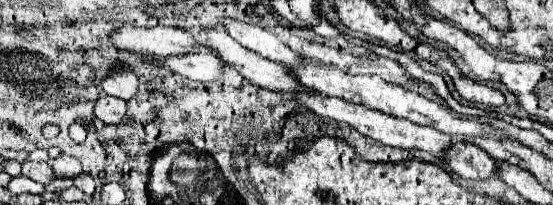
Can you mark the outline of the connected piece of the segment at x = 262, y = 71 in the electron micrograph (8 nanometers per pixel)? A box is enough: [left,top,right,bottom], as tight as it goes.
[196,28,302,94]

